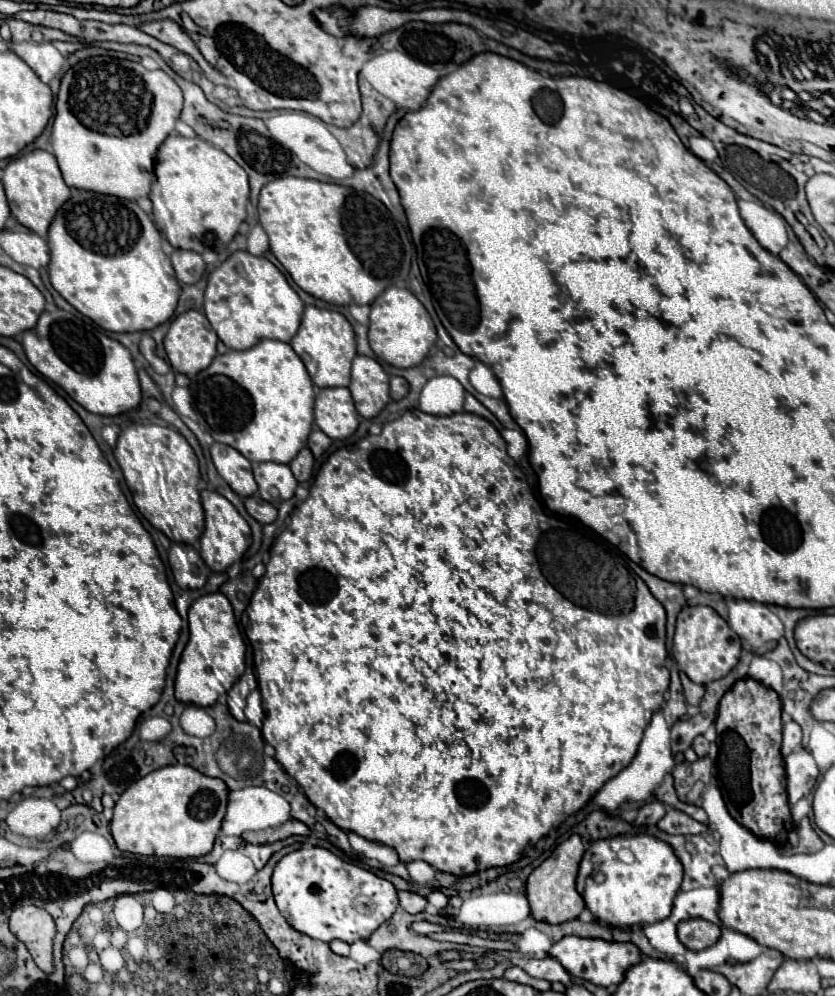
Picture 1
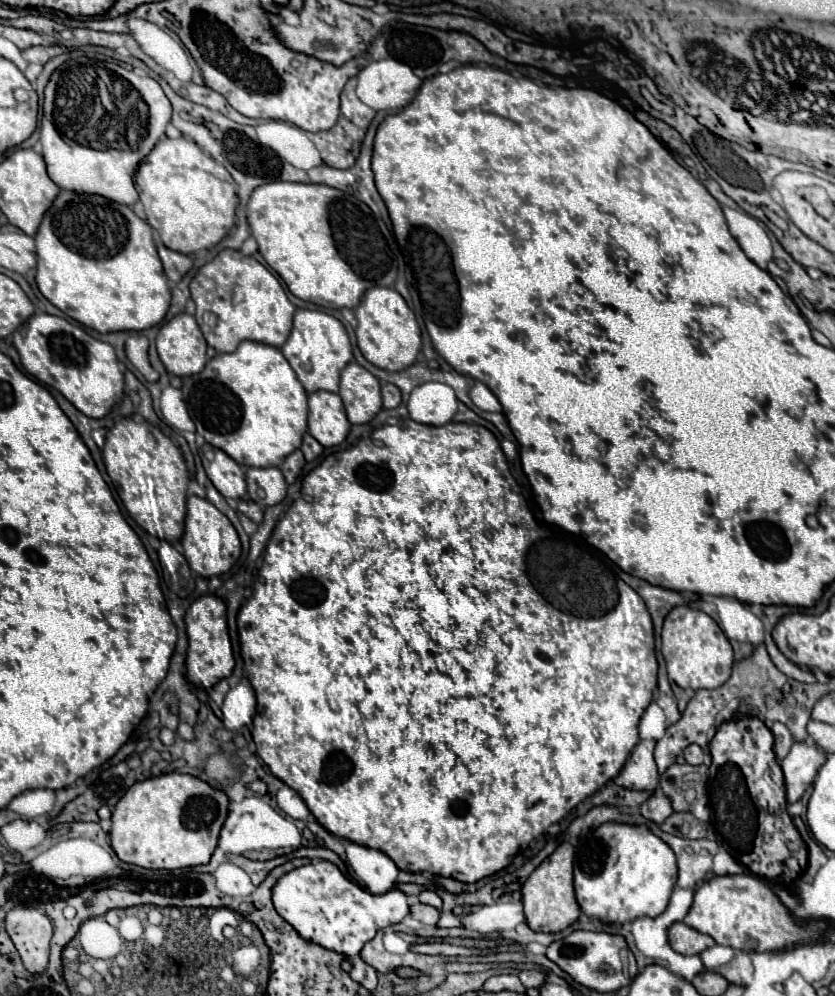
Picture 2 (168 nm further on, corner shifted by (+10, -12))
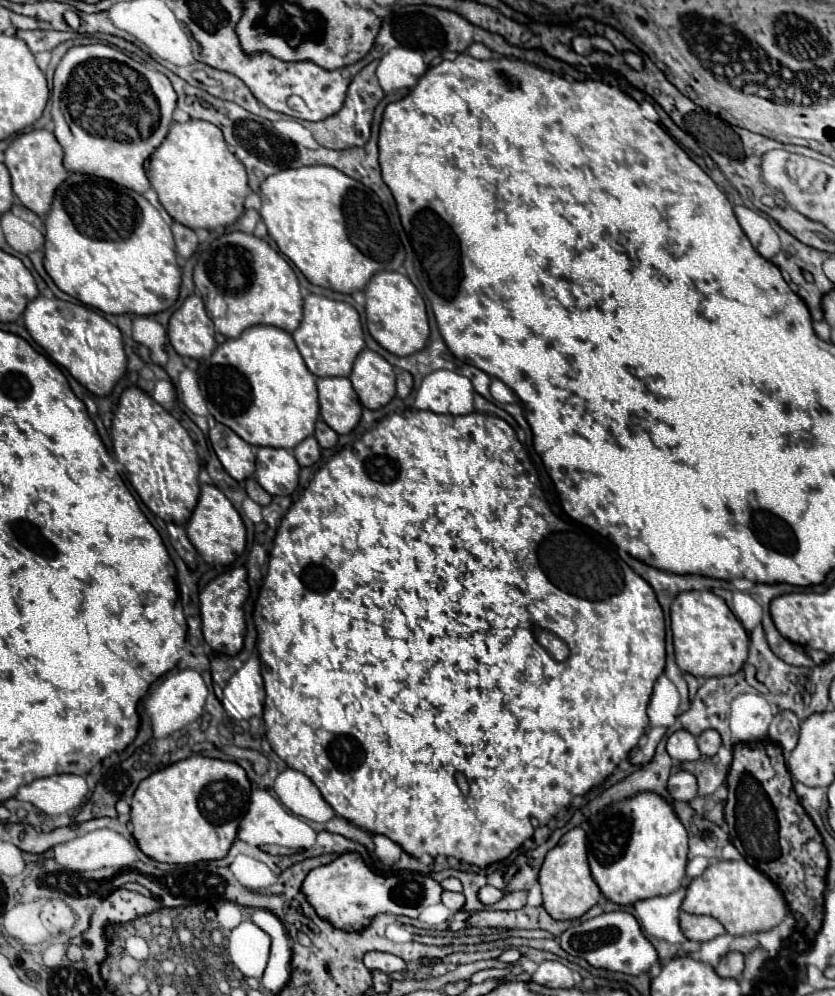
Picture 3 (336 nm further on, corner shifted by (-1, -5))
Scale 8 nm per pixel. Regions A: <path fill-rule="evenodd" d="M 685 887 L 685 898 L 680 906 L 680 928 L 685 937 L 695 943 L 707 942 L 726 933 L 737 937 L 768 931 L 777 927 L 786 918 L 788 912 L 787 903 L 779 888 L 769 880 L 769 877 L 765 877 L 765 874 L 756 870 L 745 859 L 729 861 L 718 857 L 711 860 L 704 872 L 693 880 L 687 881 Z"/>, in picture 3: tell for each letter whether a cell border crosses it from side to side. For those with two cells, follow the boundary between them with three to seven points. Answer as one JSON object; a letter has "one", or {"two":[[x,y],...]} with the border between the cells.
{"A":{"two":[[681,910],[695,914],[712,915],[726,932]]}}

